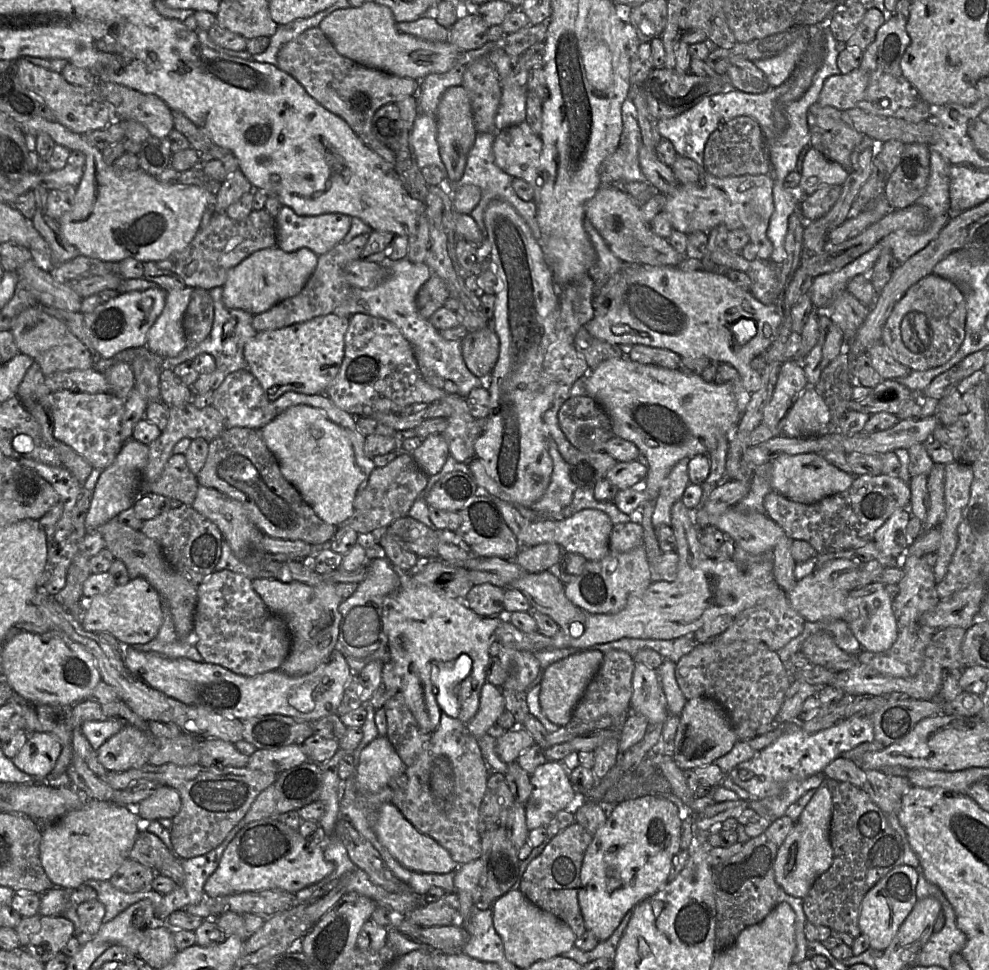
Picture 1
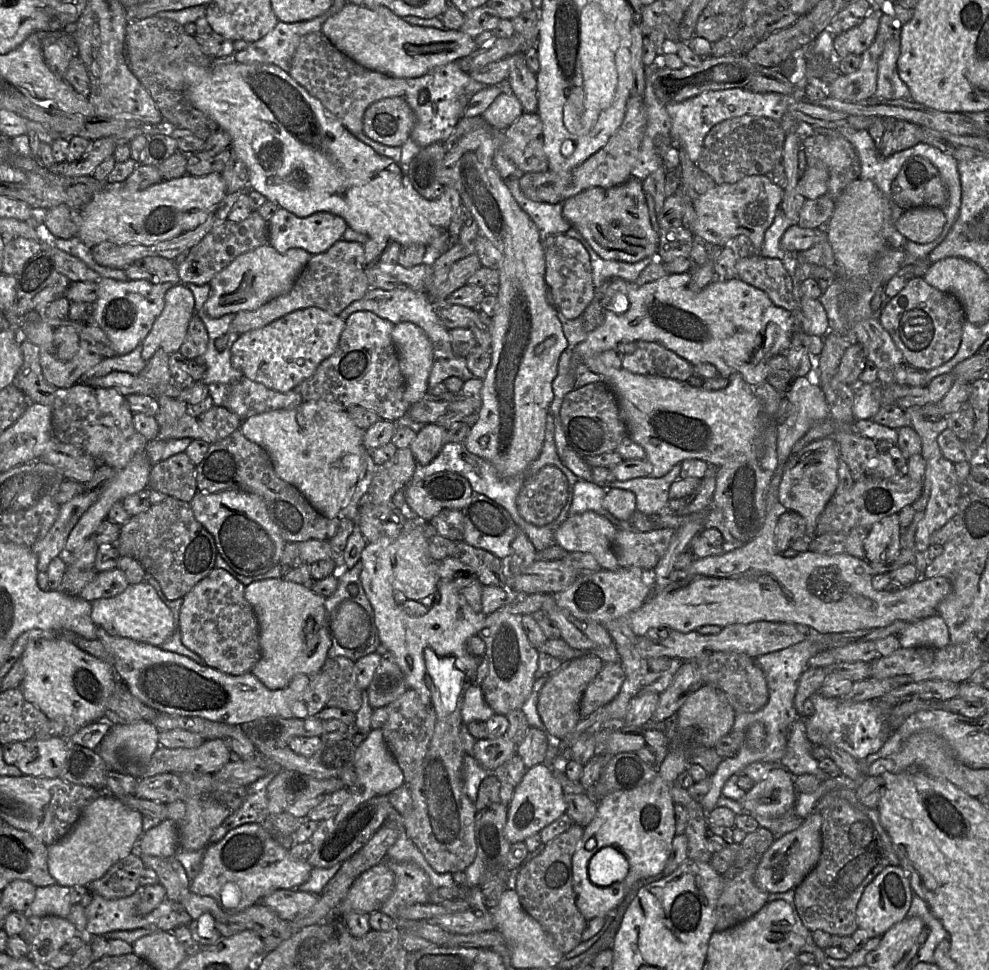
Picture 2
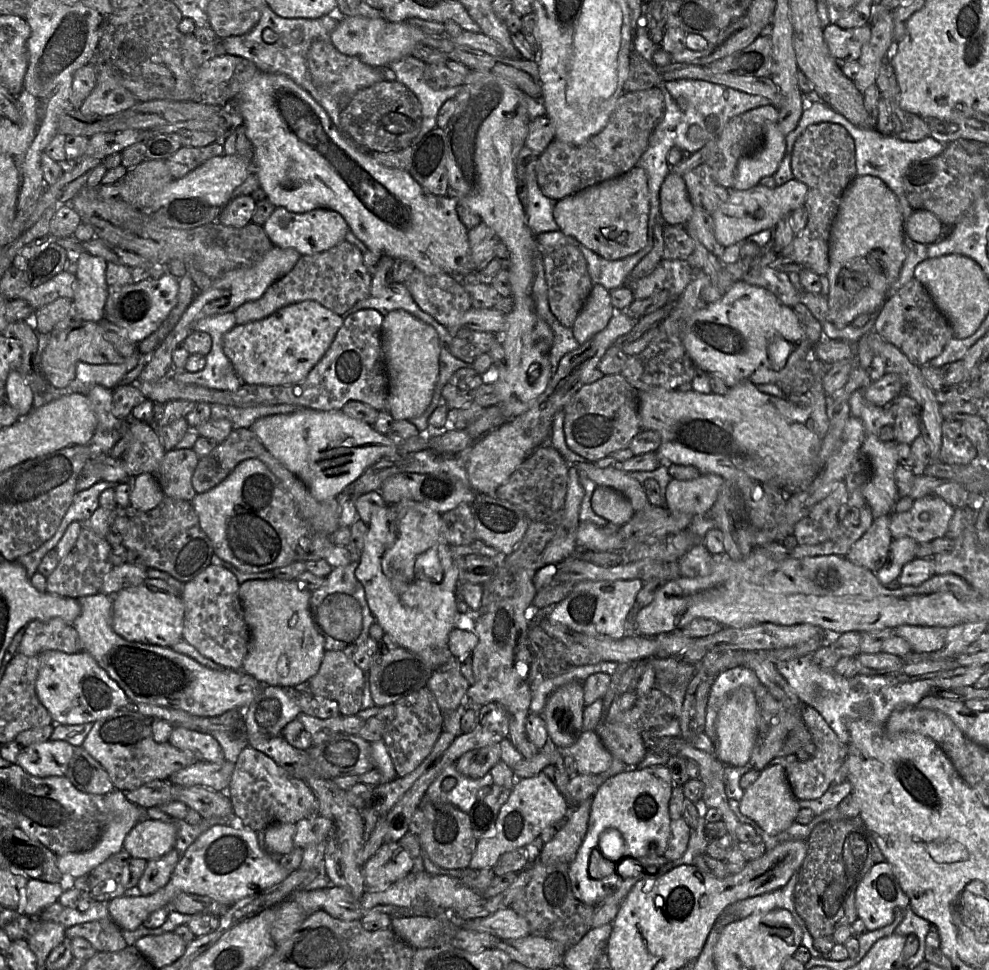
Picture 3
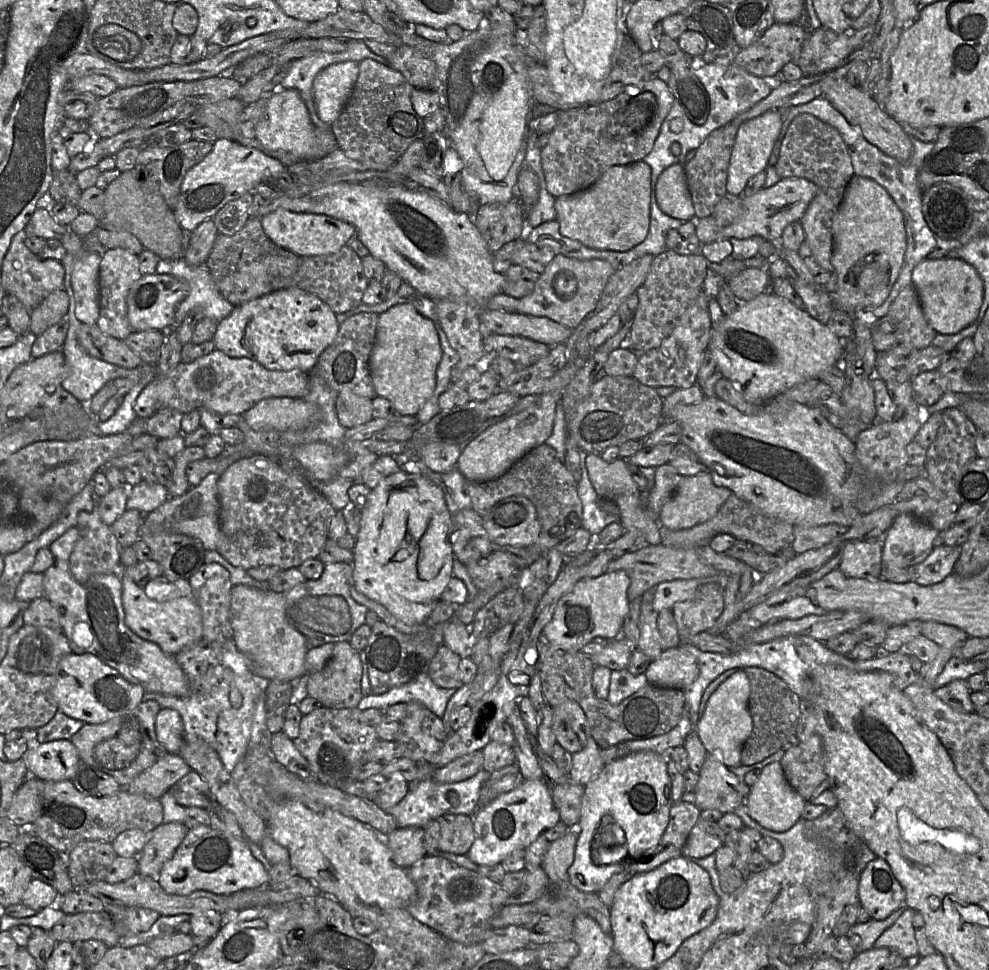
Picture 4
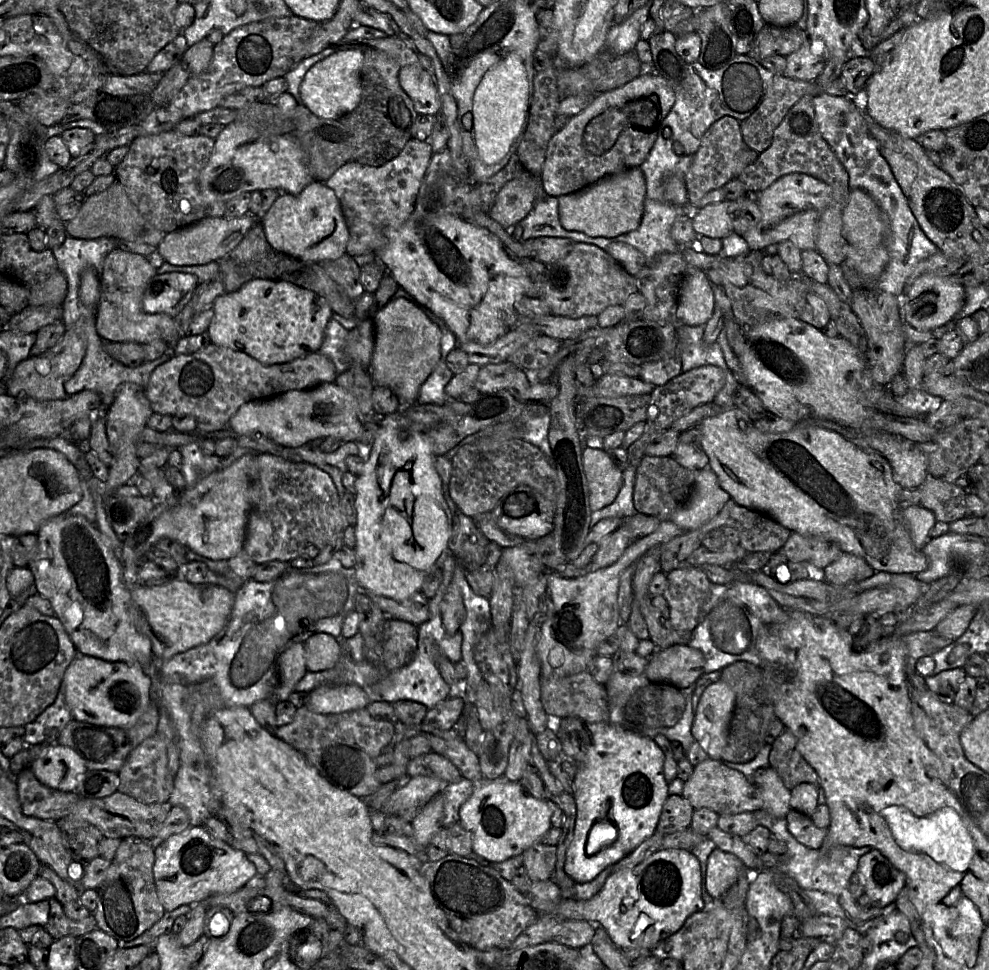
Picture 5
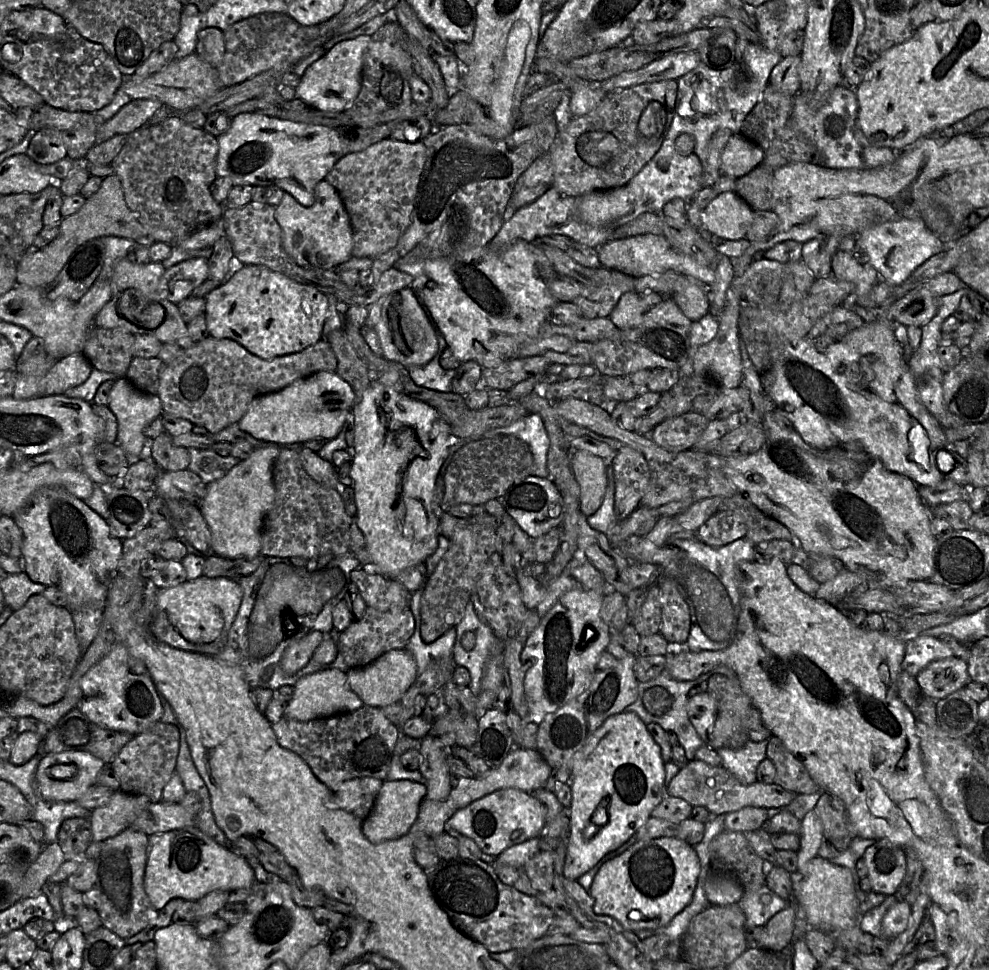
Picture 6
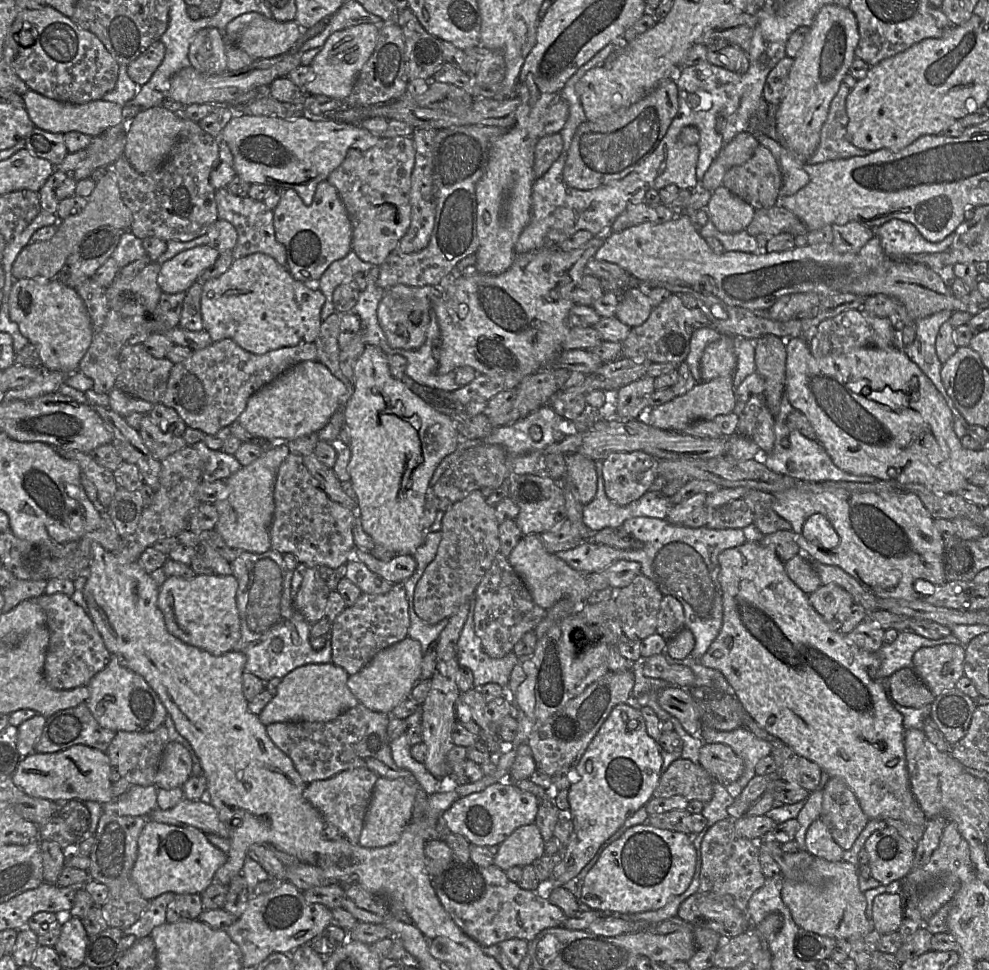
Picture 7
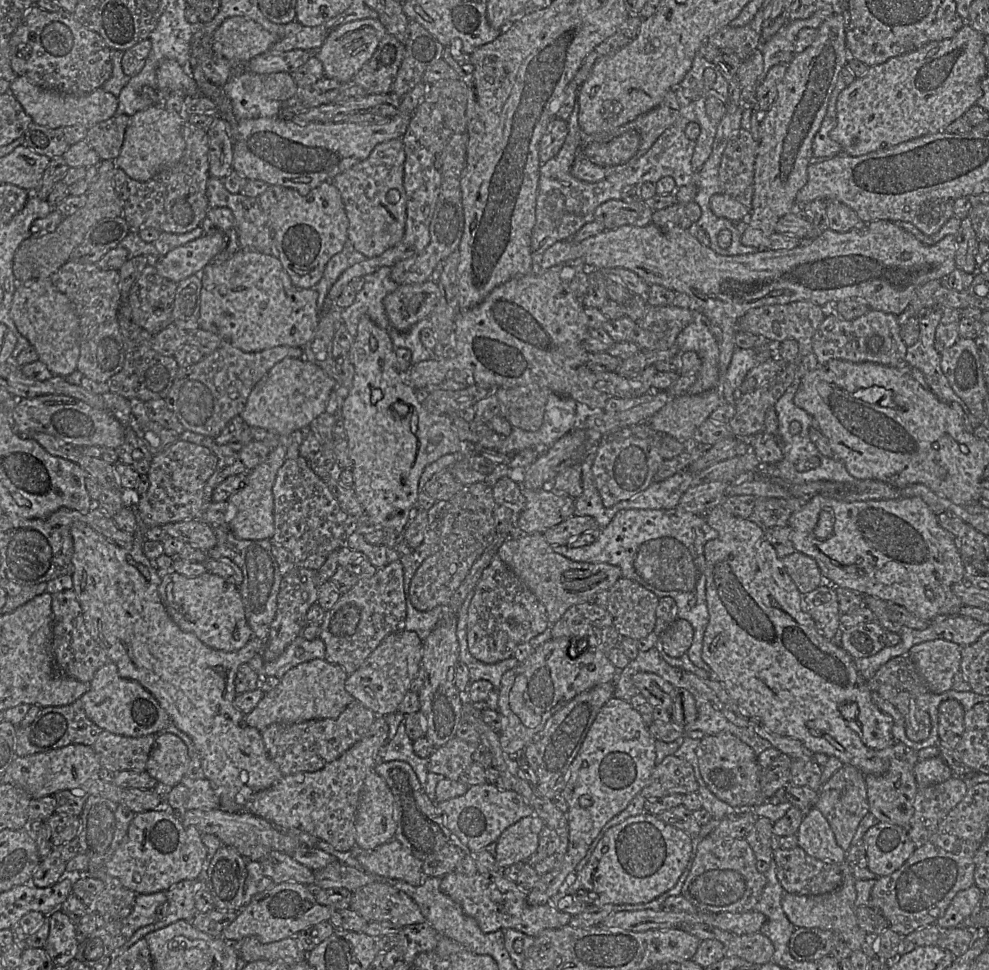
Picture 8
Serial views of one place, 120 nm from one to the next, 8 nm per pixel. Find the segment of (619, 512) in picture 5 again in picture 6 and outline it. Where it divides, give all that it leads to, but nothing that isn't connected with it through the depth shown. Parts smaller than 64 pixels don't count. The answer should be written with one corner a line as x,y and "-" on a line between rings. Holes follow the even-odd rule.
604,458
607,472
607,488
601,507
596,513
587,517
587,522
591,528
604,534
613,531
621,522
617,519
614,510
615,480
612,469
612,459

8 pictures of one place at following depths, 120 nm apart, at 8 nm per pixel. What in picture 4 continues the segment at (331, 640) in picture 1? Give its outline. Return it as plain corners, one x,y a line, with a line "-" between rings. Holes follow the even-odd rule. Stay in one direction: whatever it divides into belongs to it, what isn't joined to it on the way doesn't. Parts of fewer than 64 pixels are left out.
243,584
233,586
230,621
236,647
247,657
256,675
269,681
291,682
306,673
305,657
310,647
305,636
287,618
285,593

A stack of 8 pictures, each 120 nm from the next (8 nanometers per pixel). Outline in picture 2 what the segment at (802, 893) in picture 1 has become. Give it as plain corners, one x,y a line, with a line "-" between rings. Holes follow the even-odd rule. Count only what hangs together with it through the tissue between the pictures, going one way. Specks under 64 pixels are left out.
811,812
796,830
775,840
764,853
754,875
755,884
769,894
794,890
817,865
822,849
821,826
823,817

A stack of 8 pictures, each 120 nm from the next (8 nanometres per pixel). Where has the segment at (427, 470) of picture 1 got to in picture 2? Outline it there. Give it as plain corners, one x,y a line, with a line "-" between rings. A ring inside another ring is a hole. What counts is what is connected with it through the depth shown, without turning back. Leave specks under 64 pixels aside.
436,423
423,426
409,447
418,464
428,465
438,456
445,444
445,434
446,429

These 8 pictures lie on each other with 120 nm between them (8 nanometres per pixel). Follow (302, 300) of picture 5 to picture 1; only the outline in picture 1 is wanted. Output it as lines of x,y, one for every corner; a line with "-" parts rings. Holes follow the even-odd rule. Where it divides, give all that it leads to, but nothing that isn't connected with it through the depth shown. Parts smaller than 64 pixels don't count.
328,314
284,328
257,332
244,346
248,370
270,400
289,391
325,394
341,368
348,327
349,318

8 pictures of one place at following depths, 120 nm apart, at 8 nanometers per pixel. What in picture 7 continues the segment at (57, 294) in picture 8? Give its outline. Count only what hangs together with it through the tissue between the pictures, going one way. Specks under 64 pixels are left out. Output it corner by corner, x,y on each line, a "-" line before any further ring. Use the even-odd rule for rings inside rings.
57,279
14,280
8,300
9,317
15,322
21,334
33,344
41,360
44,371
58,371
72,374
78,370
79,363
92,341
92,324
85,304
75,288
64,285

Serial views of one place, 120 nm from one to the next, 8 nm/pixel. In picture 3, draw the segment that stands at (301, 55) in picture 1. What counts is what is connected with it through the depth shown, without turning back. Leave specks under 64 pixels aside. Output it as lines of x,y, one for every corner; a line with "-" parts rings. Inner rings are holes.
314,40
306,55
307,67
316,89
325,96
330,96
342,110
354,94
360,89
386,80
379,69
371,68
359,59
339,52
330,41

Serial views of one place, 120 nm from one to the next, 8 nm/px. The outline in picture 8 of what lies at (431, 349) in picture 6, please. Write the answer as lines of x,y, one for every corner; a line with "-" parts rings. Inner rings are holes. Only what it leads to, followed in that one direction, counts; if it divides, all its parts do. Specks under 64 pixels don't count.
430,279
423,283
399,285
384,298
384,308
391,325
398,331
405,332
422,319
429,318
439,299
438,283

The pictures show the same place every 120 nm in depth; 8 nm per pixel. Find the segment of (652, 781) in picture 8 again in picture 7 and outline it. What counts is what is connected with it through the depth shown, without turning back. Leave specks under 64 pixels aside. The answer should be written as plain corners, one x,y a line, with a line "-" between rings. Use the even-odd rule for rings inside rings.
676,759
662,773
654,798
683,796
689,802
709,802
713,797
714,779
701,766
688,759

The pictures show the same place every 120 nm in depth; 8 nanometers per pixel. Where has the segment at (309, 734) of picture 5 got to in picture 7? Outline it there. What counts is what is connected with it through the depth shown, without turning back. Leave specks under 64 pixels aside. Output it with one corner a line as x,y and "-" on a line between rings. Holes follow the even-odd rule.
359,703
329,722
277,722
267,725
266,731
272,742
292,760
295,769
307,784
328,779
344,770
361,767
373,771
379,777
404,779
414,788
411,821
420,820
428,815
429,795
409,770
395,764
391,755
391,741
387,736
389,720
390,714
371,711

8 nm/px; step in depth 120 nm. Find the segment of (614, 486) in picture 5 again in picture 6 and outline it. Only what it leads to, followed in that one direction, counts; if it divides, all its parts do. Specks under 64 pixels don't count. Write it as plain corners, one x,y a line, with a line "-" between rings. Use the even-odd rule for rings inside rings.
573,450
570,466
580,487
581,512
589,517
598,511
605,496
608,480
604,458

